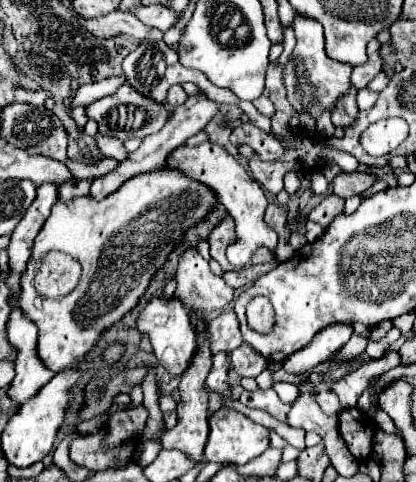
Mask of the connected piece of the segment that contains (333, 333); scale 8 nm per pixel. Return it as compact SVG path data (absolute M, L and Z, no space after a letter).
M335 323L335 327L325 327L323 331L319 331L319 335L315 335L315 339L311 339L311 343L299 351L295 351L293 355L289 355L283 361L283 369L289 373L305 373L311 367L327 361L327 357L331 357L337 349L341 349L349 337L351 337L353 329L351 325L341 325Z

